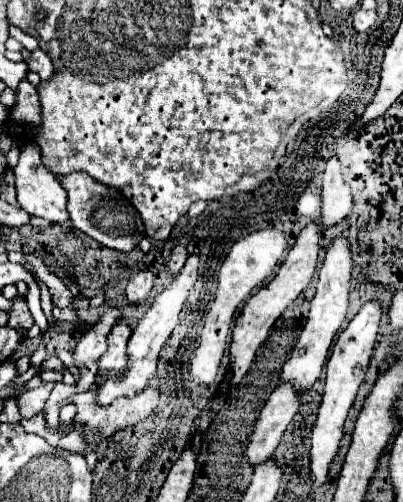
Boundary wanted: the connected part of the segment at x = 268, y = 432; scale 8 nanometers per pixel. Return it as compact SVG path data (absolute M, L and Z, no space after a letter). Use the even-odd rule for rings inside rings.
M277 386L271 392L265 408L261 410L255 422L255 432L245 452L253 466L267 460L275 452L287 424L297 414L301 402L303 402L303 394L295 398L295 394L291 394L291 386Z

